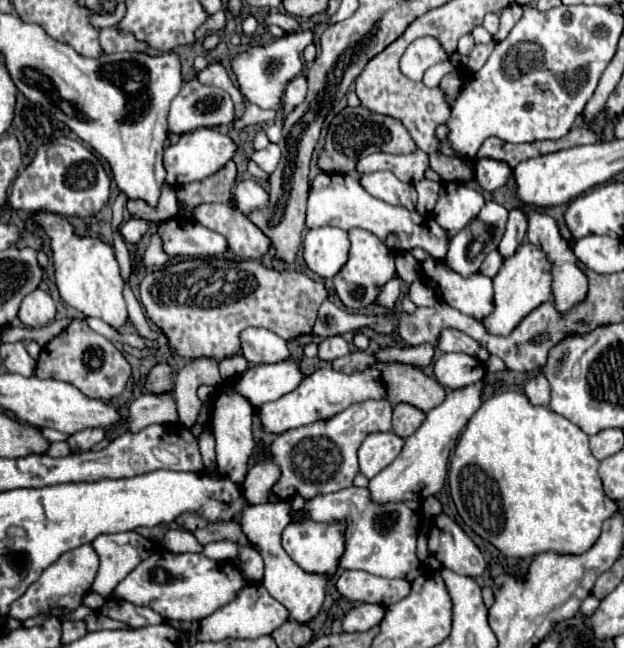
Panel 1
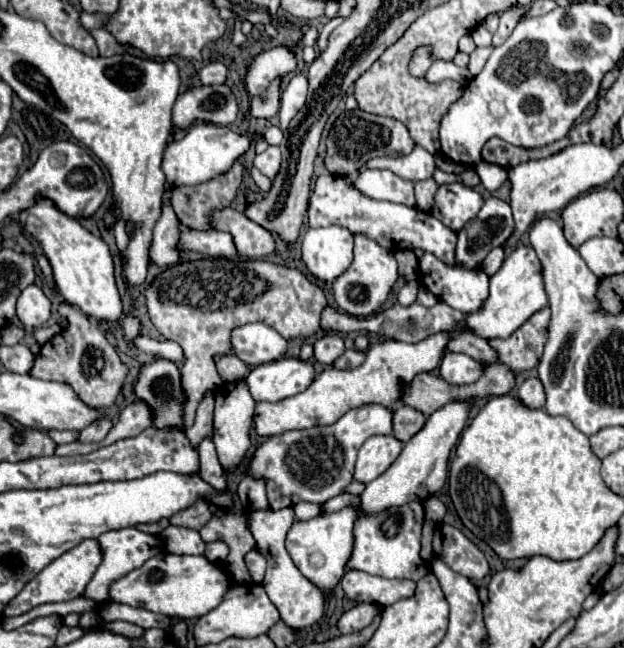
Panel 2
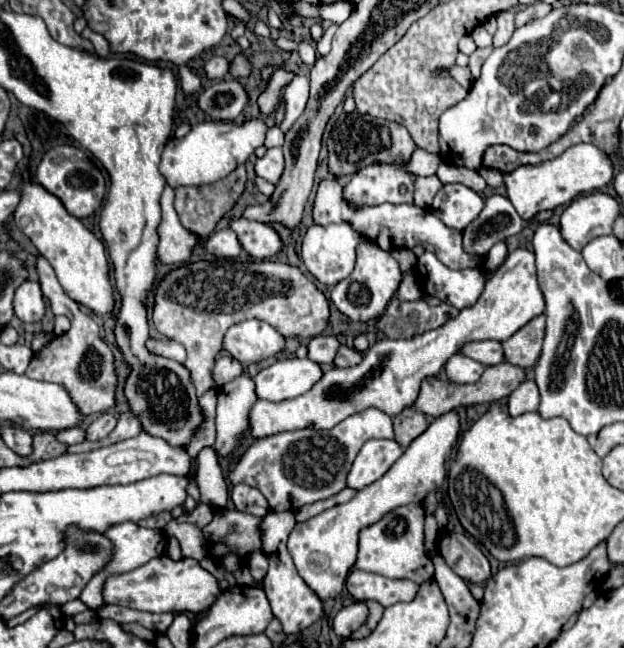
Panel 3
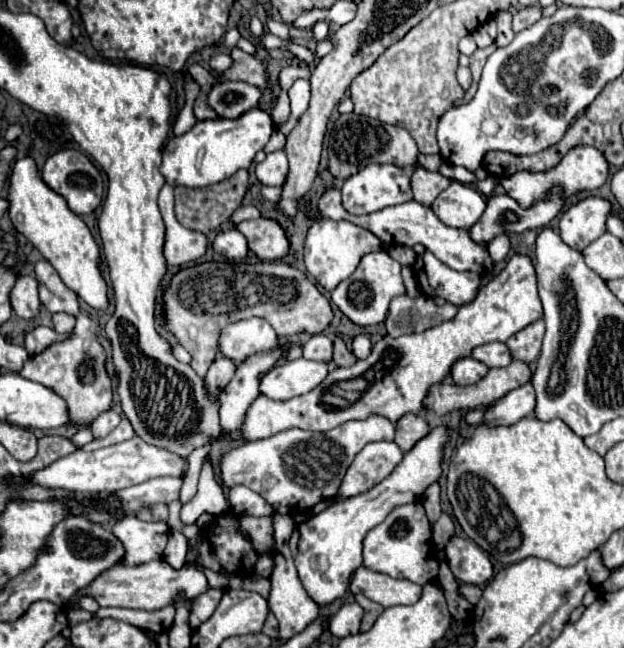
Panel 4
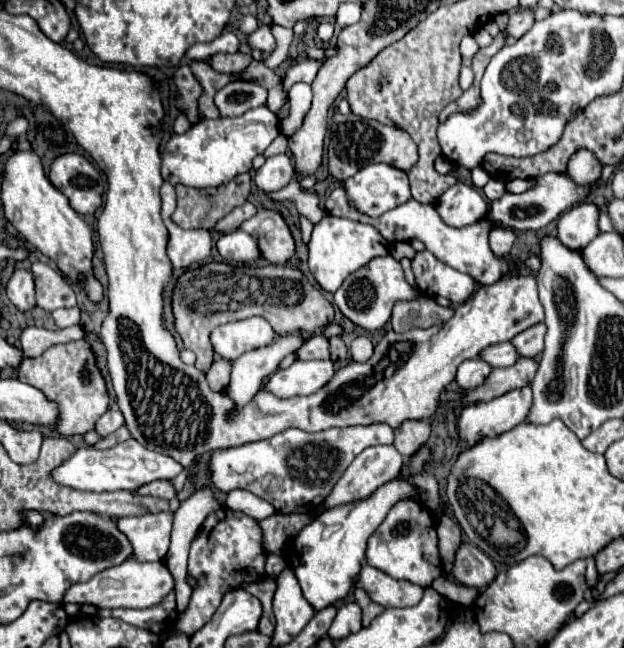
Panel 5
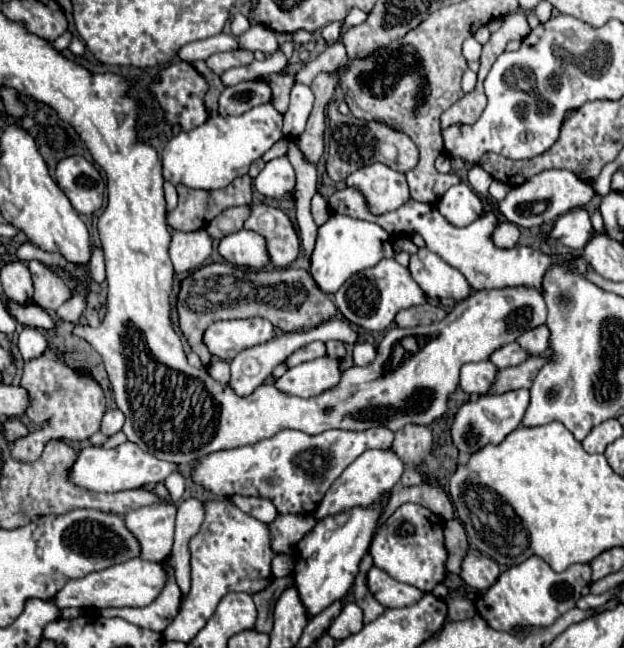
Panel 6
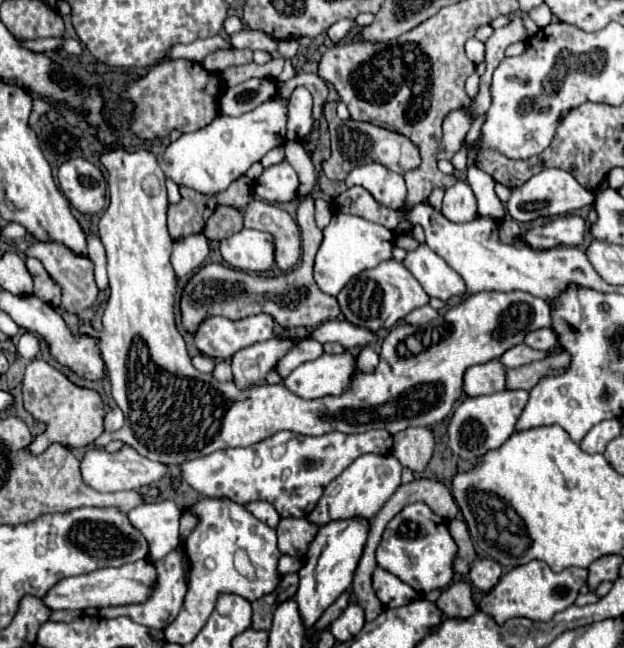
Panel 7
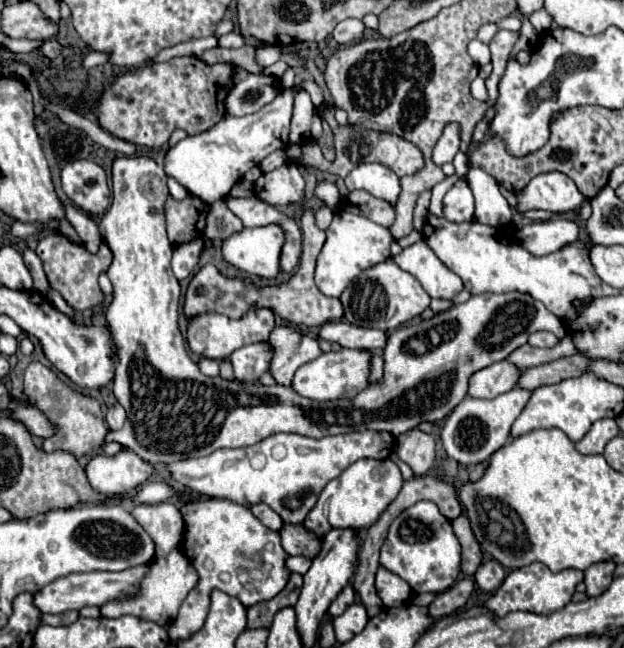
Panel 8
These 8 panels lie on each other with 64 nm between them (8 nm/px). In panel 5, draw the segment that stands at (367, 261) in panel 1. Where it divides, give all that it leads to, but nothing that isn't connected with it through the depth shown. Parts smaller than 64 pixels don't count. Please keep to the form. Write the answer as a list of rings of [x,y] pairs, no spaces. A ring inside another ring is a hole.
[[[388,254],[388,256],[372,258],[360,270],[356,270],[348,280],[344,280],[342,286],[334,292],[334,304],[356,326],[366,328],[366,330],[378,330],[378,328],[382,328],[388,322],[388,318],[392,314],[394,302],[398,302],[398,300],[412,300],[416,296],[418,296],[418,290],[412,288],[404,280],[404,272],[402,272],[400,262],[396,262]]]

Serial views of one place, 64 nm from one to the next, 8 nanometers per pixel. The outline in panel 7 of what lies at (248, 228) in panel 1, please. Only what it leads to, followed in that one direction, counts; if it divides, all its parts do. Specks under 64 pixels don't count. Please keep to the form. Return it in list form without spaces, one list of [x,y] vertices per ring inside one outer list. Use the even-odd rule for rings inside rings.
[[[252,200],[244,208],[244,228],[256,228],[272,234],[274,262],[280,270],[290,270],[300,258],[300,232],[288,212],[262,200]]]

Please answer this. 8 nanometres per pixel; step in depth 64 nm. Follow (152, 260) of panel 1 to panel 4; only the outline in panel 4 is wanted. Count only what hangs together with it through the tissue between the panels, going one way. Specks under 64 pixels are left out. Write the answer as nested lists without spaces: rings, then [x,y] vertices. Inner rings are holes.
[[[166,184],[160,190],[158,206],[166,224],[164,258],[170,266],[188,266],[206,252],[206,236],[184,228],[174,216],[174,190]]]

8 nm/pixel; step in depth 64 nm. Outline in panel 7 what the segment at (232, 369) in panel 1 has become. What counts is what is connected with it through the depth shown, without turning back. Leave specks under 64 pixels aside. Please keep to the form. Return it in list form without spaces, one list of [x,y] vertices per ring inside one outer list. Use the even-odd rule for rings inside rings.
[[[216,360],[216,366],[212,370],[212,376],[220,382],[228,382],[232,380],[232,370],[230,370],[230,362],[228,360]]]

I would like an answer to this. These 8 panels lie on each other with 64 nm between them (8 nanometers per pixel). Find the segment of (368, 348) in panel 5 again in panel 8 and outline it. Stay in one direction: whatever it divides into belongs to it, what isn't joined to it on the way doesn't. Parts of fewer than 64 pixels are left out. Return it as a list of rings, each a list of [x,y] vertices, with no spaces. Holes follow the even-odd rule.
[[[374,352],[370,358],[370,380],[372,382],[378,382],[382,378],[382,364],[384,364],[382,356],[378,352]]]

